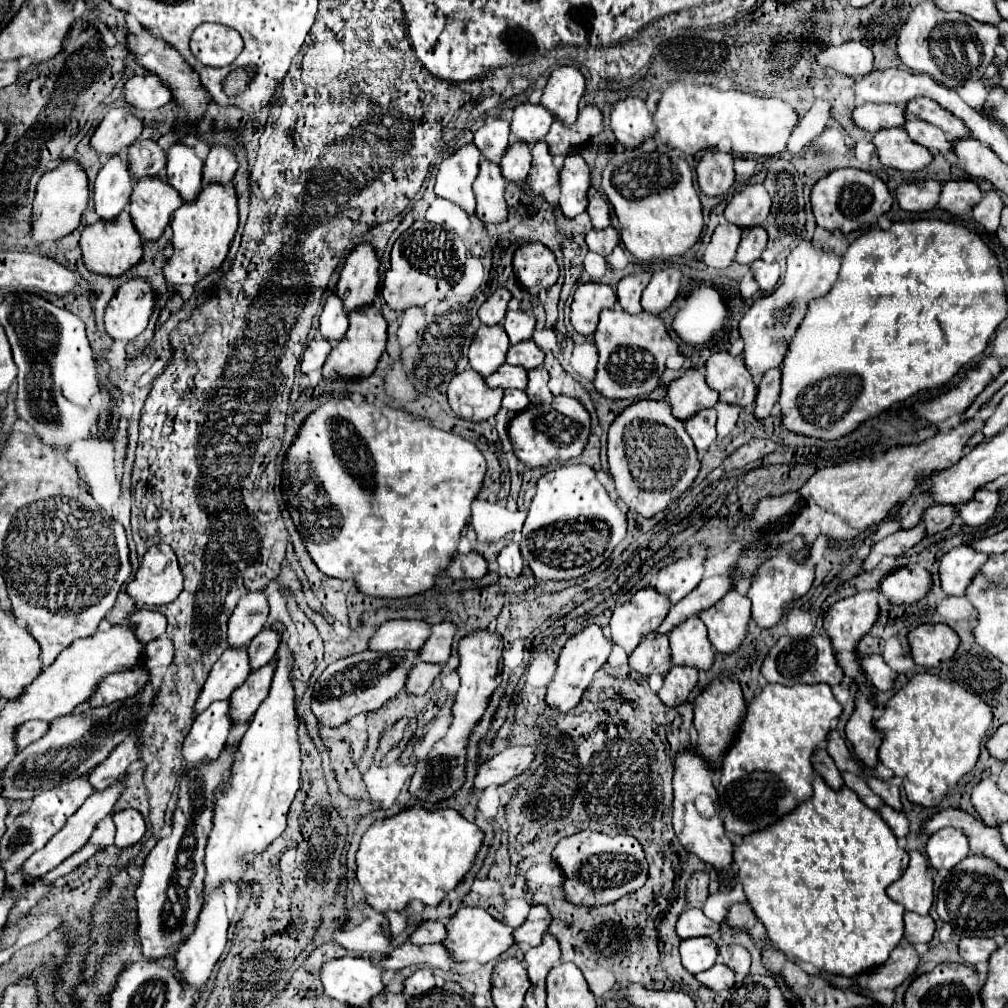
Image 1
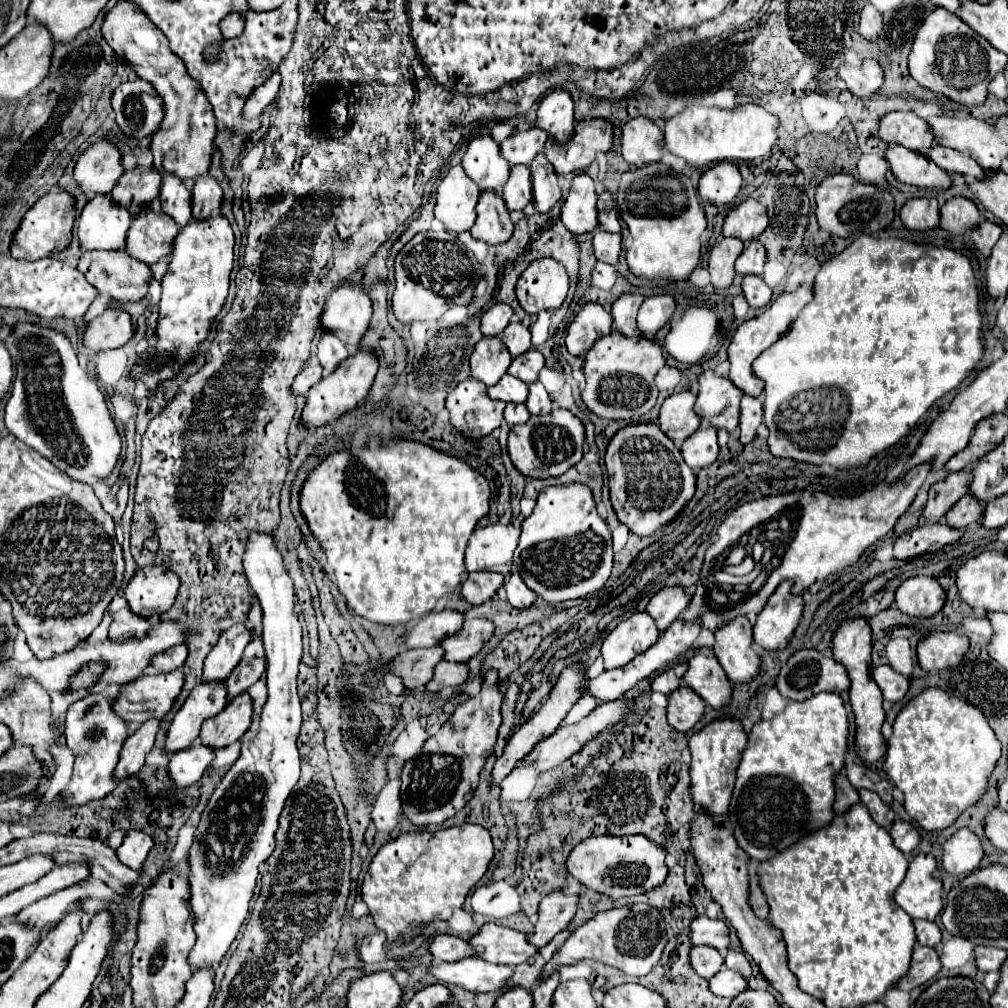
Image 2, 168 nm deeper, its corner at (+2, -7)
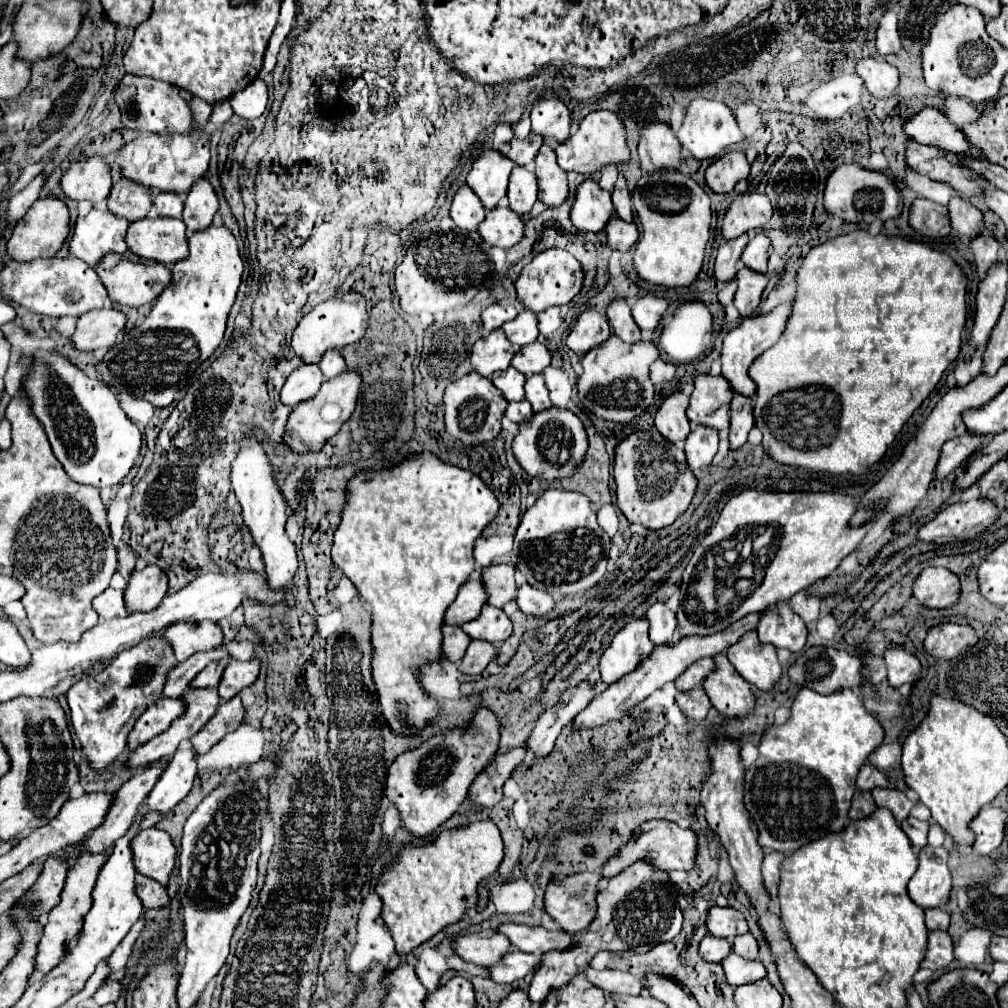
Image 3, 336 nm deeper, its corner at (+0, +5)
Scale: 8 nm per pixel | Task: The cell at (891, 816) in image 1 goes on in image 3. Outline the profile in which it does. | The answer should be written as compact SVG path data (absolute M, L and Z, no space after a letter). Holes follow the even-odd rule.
M912 816L902 822L902 830L906 832L906 836L910 838L910 842L912 842L916 848L924 848L924 846L926 846L928 828L930 828L928 822L916 820L916 818L912 818Z

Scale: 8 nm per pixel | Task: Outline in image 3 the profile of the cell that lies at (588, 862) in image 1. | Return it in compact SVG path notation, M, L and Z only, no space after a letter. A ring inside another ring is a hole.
M652 820L640 826L640 830L630 838L630 842L620 850L618 858L608 860L608 864L602 870L602 876L612 878L618 876L626 866L630 866L632 862L640 860L640 858L648 858L648 862L652 862L656 868L660 870L692 870L694 862L696 862L696 854L698 854L698 836L692 830L684 830L674 822L668 820Z

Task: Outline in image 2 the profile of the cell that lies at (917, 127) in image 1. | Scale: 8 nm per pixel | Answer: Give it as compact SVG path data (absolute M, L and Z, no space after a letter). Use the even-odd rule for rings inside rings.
M934 144L930 150L928 150L928 158L932 158L932 162L936 162L940 168L948 170L948 172L960 172L960 174L976 174L976 178L982 178L982 168L978 168L978 164L952 150L952 148L946 148L946 146L938 146Z

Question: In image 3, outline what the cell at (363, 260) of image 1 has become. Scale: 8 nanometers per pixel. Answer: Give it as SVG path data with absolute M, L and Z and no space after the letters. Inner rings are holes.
M344 294L334 296L332 300L326 300L318 304L310 314L302 318L302 322L296 326L292 334L292 348L298 358L302 358L304 364L318 364L322 360L322 354L326 350L340 350L348 344L358 342L368 328L368 310L366 300L362 294Z

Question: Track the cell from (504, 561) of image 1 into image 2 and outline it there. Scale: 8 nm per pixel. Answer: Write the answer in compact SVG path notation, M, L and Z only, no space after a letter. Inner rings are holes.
M512 570L510 576L504 580L504 590L506 590L508 602L514 608L528 608L536 598L536 594L532 590L528 590L528 586L524 584L524 580L520 578L520 574L516 570Z

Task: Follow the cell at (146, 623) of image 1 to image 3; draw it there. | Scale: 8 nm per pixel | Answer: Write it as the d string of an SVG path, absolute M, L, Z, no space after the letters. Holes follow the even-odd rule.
M114 588L104 590L102 594L98 594L92 600L92 606L98 612L98 616L106 618L106 620L118 618L118 616L128 616L126 606L124 606L124 592L122 590L114 590Z

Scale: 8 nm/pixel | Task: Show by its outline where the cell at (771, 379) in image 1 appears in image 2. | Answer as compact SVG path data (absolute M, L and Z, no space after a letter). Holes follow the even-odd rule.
M744 396L742 398L742 406L740 406L740 442L748 444L754 436L756 436L756 428L760 426L762 418L764 418L764 404L762 398L752 398L752 396Z

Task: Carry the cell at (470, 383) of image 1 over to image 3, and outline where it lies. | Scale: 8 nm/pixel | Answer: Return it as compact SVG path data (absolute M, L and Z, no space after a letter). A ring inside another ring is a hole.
M470 372L446 388L444 394L446 432L452 438L460 440L462 444L470 446L490 442L500 434L500 420L504 416L506 406L508 402L502 398L502 394L498 394L498 388L492 384L492 380L480 376L478 372Z

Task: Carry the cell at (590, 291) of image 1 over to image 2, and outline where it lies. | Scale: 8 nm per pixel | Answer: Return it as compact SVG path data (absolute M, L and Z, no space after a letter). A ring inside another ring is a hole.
M586 302L566 330L568 352L574 356L582 356L594 346L594 342L600 336L608 334L610 328L612 328L612 314L596 302Z

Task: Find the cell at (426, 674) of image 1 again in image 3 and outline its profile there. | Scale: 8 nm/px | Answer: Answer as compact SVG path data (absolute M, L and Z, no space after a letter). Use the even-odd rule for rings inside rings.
M472 640L462 664L460 664L460 672L464 674L482 674L486 670L486 666L490 662L494 662L498 658L498 648L490 642L482 642L482 640Z

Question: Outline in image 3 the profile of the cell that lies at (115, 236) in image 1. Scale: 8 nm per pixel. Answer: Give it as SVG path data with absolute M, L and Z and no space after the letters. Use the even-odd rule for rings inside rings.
M106 254L100 260L100 264L96 266L96 272L98 272L102 284L106 286L108 296L114 302L124 304L124 306L132 306L132 308L140 308L140 306L152 304L154 298L158 298L162 294L162 290L172 280L170 270L164 264L160 264L160 262L146 262L146 260L132 262L126 256L118 256L118 254Z

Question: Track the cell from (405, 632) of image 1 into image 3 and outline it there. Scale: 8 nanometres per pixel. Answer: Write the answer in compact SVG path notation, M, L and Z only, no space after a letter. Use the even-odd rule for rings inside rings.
M468 580L460 588L456 600L448 606L444 622L452 626L462 626L474 620L484 604L486 604L486 590L482 586L482 580Z

